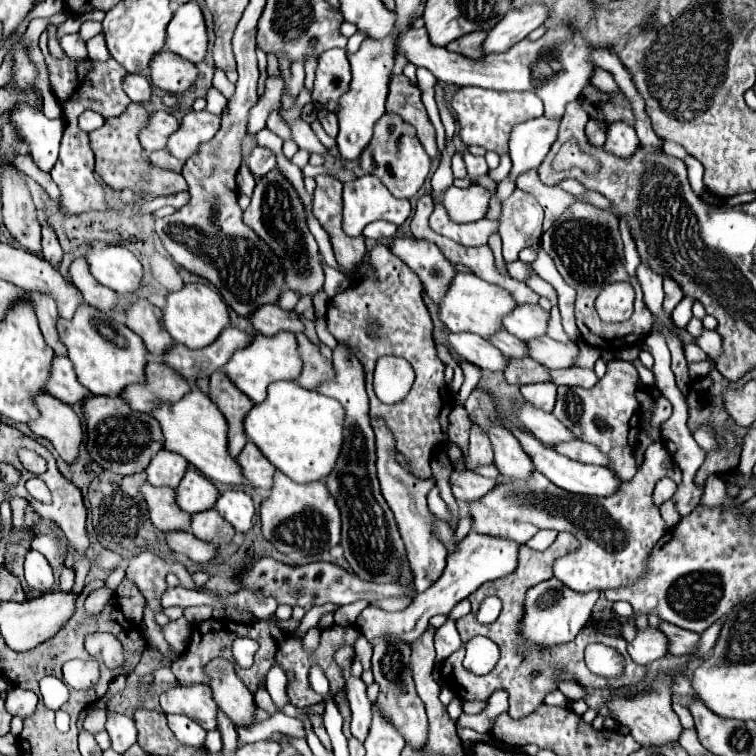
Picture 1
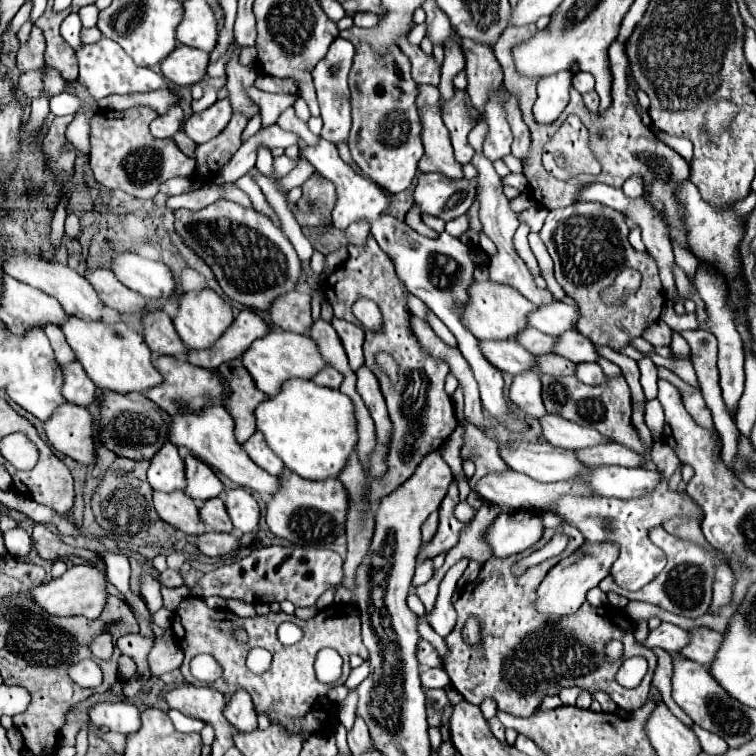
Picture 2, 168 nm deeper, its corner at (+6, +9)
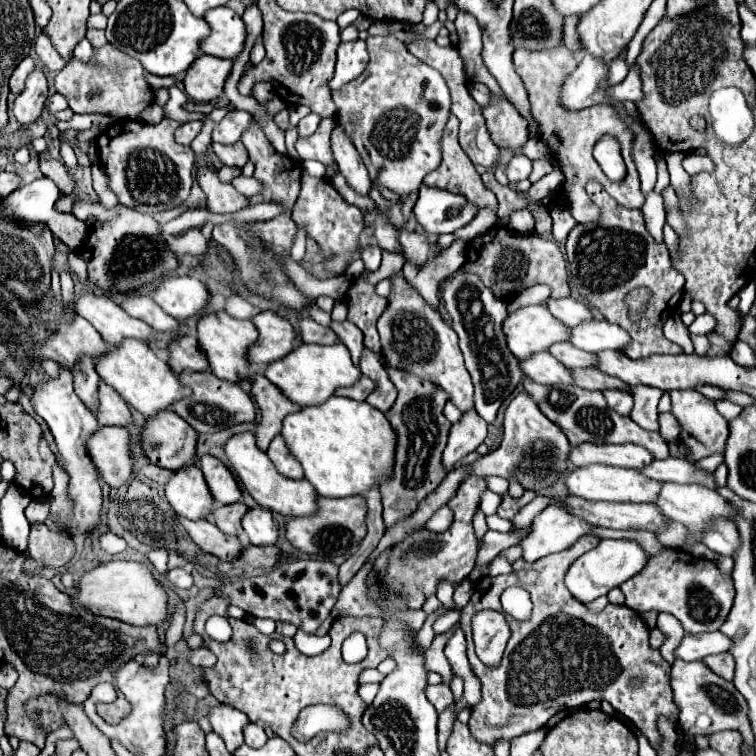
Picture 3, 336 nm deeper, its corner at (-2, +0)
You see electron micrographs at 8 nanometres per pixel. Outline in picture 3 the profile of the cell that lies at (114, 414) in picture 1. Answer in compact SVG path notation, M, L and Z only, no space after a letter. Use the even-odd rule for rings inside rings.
M163 410L147 422L143 450L157 466L173 472L187 468L197 462L197 432L173 410Z

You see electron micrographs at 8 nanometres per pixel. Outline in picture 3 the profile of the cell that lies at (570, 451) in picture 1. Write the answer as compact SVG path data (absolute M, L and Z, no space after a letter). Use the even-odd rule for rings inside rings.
M665 458L665 460L655 460L649 466L641 470L645 476L661 482L677 482L677 484L703 484L707 488L715 488L715 474L707 472L703 468L697 468L693 462L687 458Z

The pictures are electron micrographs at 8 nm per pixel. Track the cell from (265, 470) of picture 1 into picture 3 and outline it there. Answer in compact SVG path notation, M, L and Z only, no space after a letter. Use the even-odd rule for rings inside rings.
M277 436L277 438L271 442L271 446L269 446L269 450L267 450L267 456L271 458L271 462L275 464L275 468L277 468L283 476L287 476L287 478L303 478L303 468L301 468L301 464L291 456L291 452L289 452L289 448L287 448L283 436Z

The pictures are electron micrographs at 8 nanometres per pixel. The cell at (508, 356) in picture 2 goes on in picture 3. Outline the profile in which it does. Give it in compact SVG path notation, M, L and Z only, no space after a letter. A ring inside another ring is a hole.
M539 352L529 360L523 360L521 370L525 376L539 384L573 384L571 370L555 360L555 356L549 352Z

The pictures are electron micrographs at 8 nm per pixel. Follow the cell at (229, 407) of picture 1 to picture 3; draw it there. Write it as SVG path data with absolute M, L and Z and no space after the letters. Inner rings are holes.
M265 376L253 378L253 398L261 410L261 422L257 426L255 438L257 438L257 446L265 452L271 440L281 432L283 418L291 412L299 412L301 406L287 400L287 396L283 396L279 388L271 384Z

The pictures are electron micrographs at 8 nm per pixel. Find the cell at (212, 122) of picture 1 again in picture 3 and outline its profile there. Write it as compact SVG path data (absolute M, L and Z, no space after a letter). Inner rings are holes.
M241 110L227 112L227 116L213 130L213 142L221 142L221 144L239 142L241 134L249 128L251 122L253 122L253 116L249 112L241 112Z

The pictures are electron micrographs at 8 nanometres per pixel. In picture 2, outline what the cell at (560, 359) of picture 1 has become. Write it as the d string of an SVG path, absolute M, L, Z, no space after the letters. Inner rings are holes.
M565 331L563 335L559 335L553 353L561 355L573 363L583 363L583 361L591 363L591 361L597 361L597 357L599 357L597 351L593 349L593 343L577 331Z

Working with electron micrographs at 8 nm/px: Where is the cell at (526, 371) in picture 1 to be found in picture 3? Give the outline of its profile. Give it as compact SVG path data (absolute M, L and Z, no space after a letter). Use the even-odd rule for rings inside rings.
M575 368L571 370L575 384L579 388L585 390L623 390L623 392L631 392L631 388L627 384L623 384L619 378L607 376L603 372L599 372L597 368Z

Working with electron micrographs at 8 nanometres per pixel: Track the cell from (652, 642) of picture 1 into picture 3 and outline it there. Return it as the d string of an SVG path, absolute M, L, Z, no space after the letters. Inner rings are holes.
M709 632L709 634L685 634L679 648L675 650L677 658L683 660L703 660L709 654L719 654L719 652L729 652L731 650L731 640L723 636L721 632Z

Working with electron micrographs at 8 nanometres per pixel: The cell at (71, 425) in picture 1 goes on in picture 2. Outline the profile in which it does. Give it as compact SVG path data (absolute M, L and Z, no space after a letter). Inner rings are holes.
M61 403L59 411L55 411L51 419L43 421L43 429L49 443L59 453L75 459L81 465L93 463L93 419L85 407Z

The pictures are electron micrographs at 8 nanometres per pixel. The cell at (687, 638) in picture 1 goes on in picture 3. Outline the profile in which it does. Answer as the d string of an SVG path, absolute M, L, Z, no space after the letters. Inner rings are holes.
M729 652L725 654L713 654L713 656L707 656L703 660L709 668L713 668L713 672L725 680L733 680L733 672L735 672L735 660Z

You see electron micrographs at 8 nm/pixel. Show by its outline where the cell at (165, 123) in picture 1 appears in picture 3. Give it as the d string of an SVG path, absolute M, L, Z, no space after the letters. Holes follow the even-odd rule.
M185 122L183 126L177 128L177 132L175 132L175 142L189 146L189 144L193 142L193 138L201 132L201 126L203 126L201 122Z

